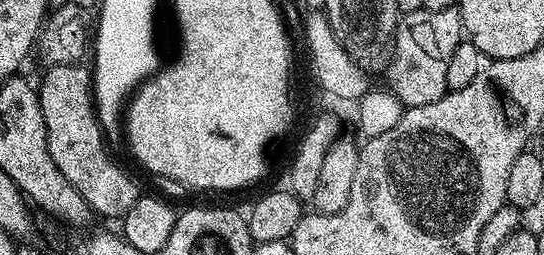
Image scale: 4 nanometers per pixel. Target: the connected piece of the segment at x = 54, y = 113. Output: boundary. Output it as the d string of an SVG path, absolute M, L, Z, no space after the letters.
M84 64L51 65L44 70L45 78L39 81L39 96L43 107L43 123L47 123L47 141L51 157L55 159L55 167L67 175L67 183L87 199L90 210L94 214L102 213L105 217L124 218L125 212L137 202L139 190L137 185L109 158L105 150L107 138L102 130L101 122L97 119L97 110L93 100L93 83L91 73Z

